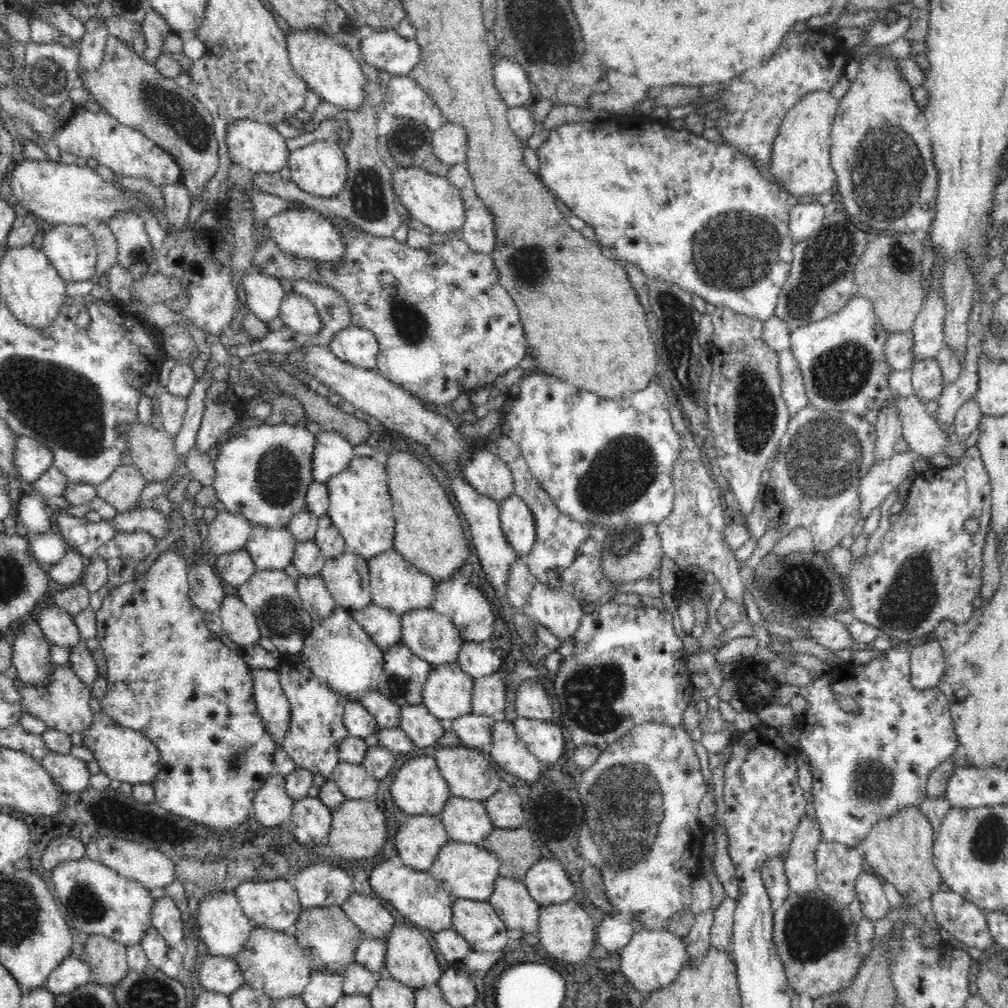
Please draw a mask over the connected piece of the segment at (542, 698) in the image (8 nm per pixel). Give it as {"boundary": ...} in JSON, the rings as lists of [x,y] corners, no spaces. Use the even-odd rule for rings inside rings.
{"boundary":[[[536,679],[524,680],[515,692],[515,707],[518,717],[536,720],[552,720],[552,707],[546,690]]]}

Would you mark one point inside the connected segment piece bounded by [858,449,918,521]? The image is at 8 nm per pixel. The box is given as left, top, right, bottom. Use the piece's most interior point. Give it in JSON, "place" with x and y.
{"place":[884,477]}

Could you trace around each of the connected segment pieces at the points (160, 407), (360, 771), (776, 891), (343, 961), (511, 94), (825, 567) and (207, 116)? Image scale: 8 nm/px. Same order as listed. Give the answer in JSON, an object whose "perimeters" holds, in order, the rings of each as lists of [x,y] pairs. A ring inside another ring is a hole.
{"perimeters":[[[[159,387],[153,401],[163,420],[164,430],[174,438],[185,419],[187,398],[170,393],[166,387]]],[[[339,763],[331,774],[346,799],[376,798],[378,780],[366,772],[361,764]]],[[[770,858],[762,865],[761,877],[767,895],[778,910],[790,895],[787,876],[785,875],[784,858]]],[[[341,906],[304,908],[298,916],[293,933],[308,959],[313,972],[342,976],[348,965],[356,963],[355,952],[364,933],[346,916]]],[[[504,56],[493,66],[495,87],[509,107],[522,107],[533,98],[532,81],[520,64]]],[[[812,548],[807,552],[793,553],[785,558],[774,555],[772,550],[762,558],[764,564],[754,568],[758,589],[768,595],[770,603],[782,607],[789,616],[799,618],[834,617],[839,611],[851,610],[849,577],[841,578],[836,569],[823,558],[823,553]]],[[[111,35],[106,41],[106,50],[104,50],[104,58],[101,62],[102,64],[96,72],[79,74],[82,86],[90,93],[93,100],[98,102],[102,108],[105,108],[108,115],[112,115],[120,124],[141,132],[149,140],[152,140],[152,143],[173,156],[182,169],[183,182],[188,189],[190,201],[193,201],[194,196],[202,194],[202,188],[216,174],[218,164],[220,164],[220,155],[218,155],[220,146],[213,135],[213,116],[210,111],[198,100],[191,88],[188,90],[181,88],[182,86],[175,80],[163,76],[158,68],[149,64],[129,45]]]]}

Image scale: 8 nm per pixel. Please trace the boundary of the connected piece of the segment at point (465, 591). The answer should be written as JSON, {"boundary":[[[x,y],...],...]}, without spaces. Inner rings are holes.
{"boundary":[[[453,577],[437,583],[435,597],[430,608],[438,615],[445,615],[450,619],[465,642],[489,643],[490,636],[494,632],[494,614],[492,608],[488,605],[488,601],[486,601],[486,597],[480,589],[471,583],[464,583]]]}

